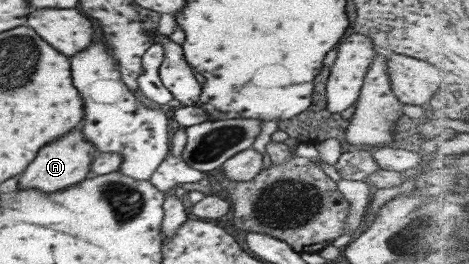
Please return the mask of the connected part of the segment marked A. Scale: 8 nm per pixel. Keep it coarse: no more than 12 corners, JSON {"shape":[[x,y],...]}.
{"shape":[[81,122],[41,146],[17,188],[53,194],[89,176]]}

